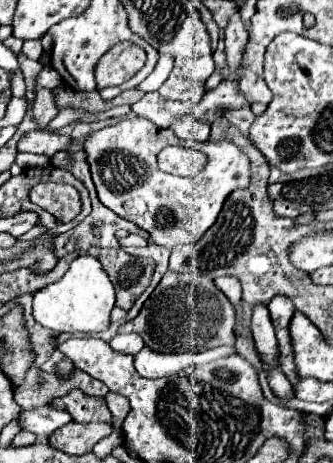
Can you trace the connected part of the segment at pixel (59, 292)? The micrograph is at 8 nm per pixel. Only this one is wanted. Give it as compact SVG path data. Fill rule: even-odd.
M78 255L64 277L34 293L32 315L36 323L56 333L100 333L110 325L110 311L114 307L114 287L102 269L102 263L92 255Z

